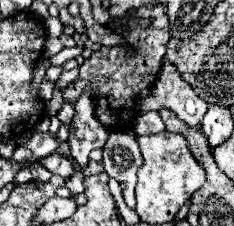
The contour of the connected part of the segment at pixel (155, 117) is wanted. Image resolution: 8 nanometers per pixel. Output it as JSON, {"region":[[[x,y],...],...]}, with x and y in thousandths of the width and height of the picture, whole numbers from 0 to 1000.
{"region":[[[615,496],[573,531],[581,593],[675,593],[701,575],[701,540],[675,496]]]}

